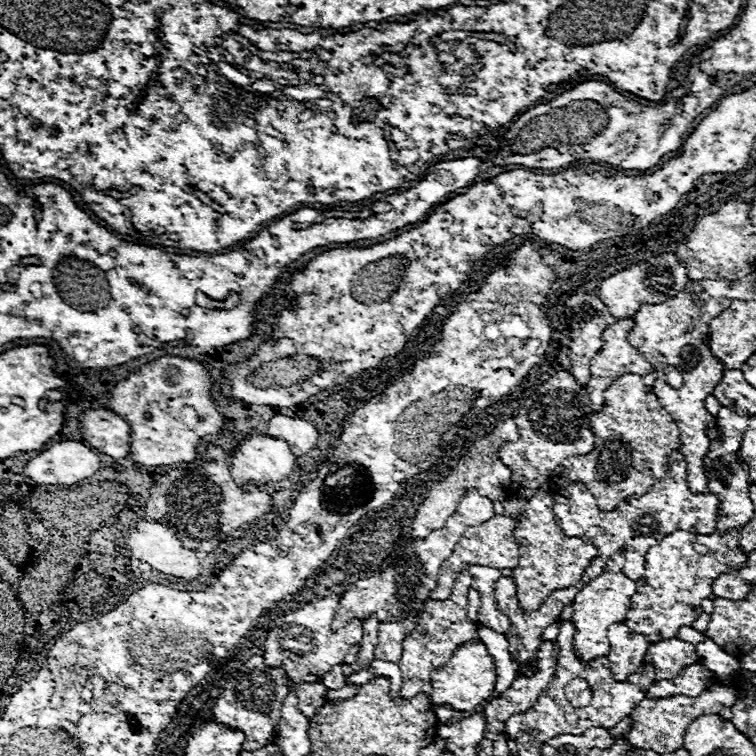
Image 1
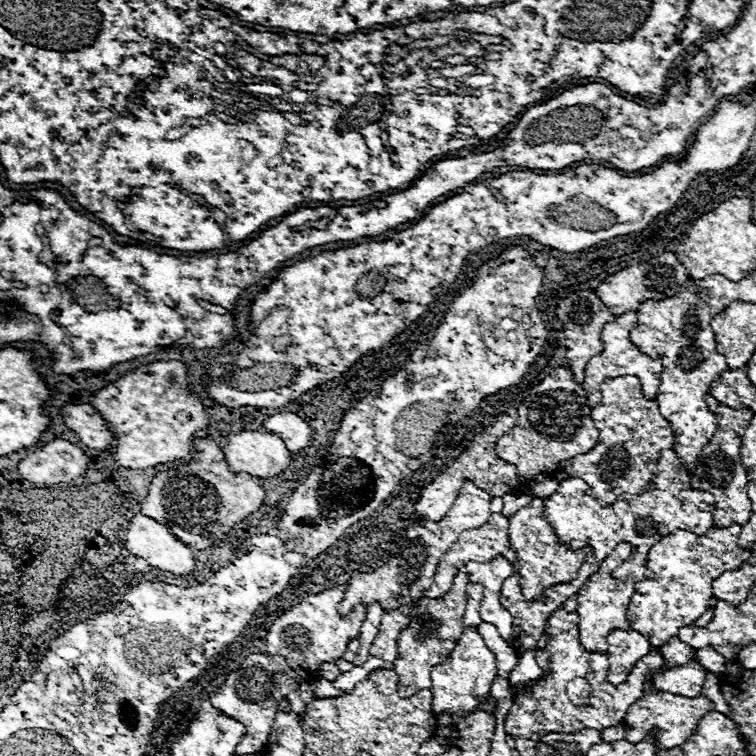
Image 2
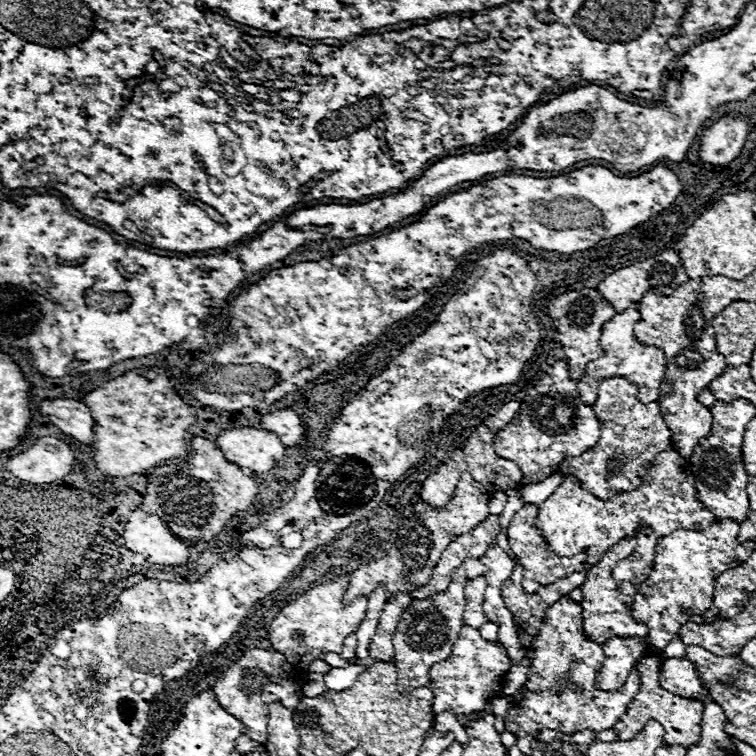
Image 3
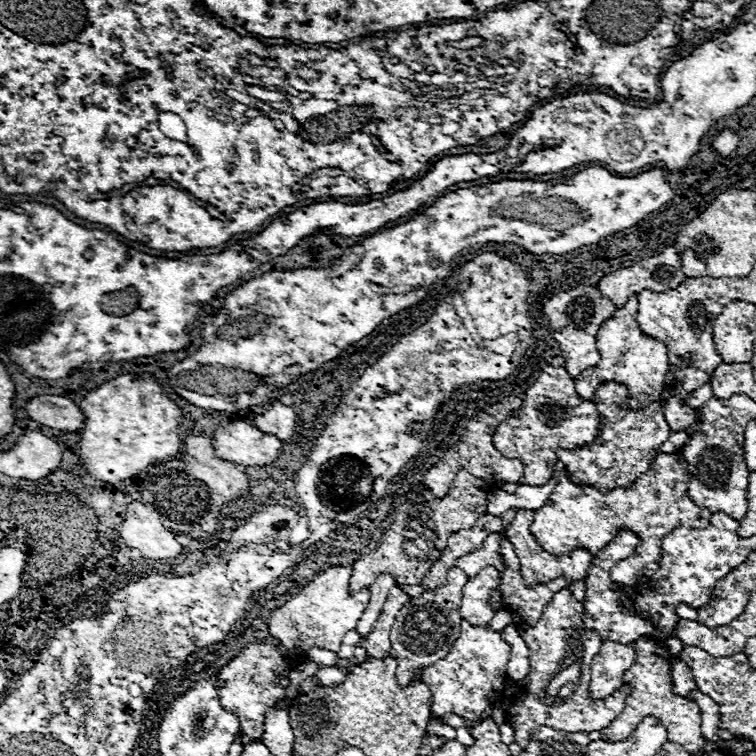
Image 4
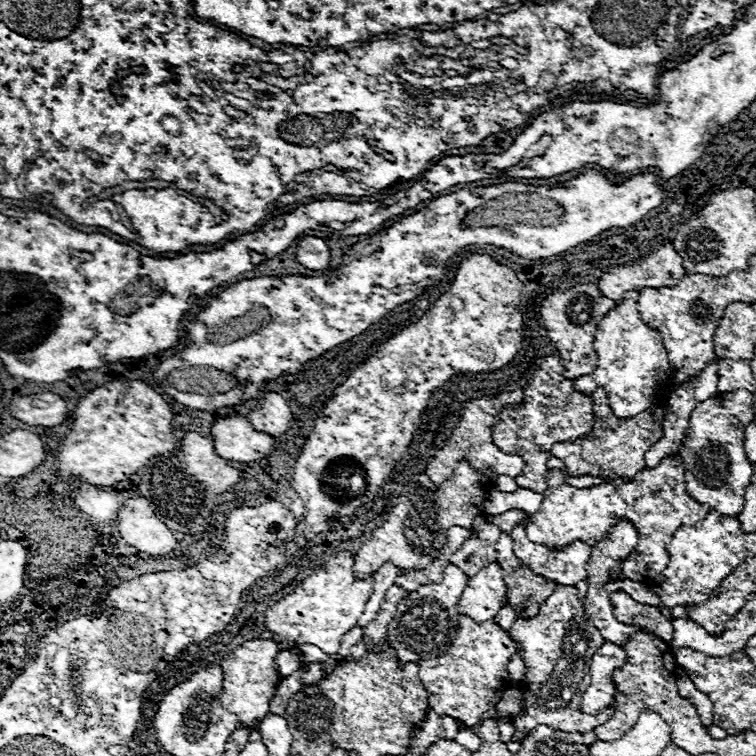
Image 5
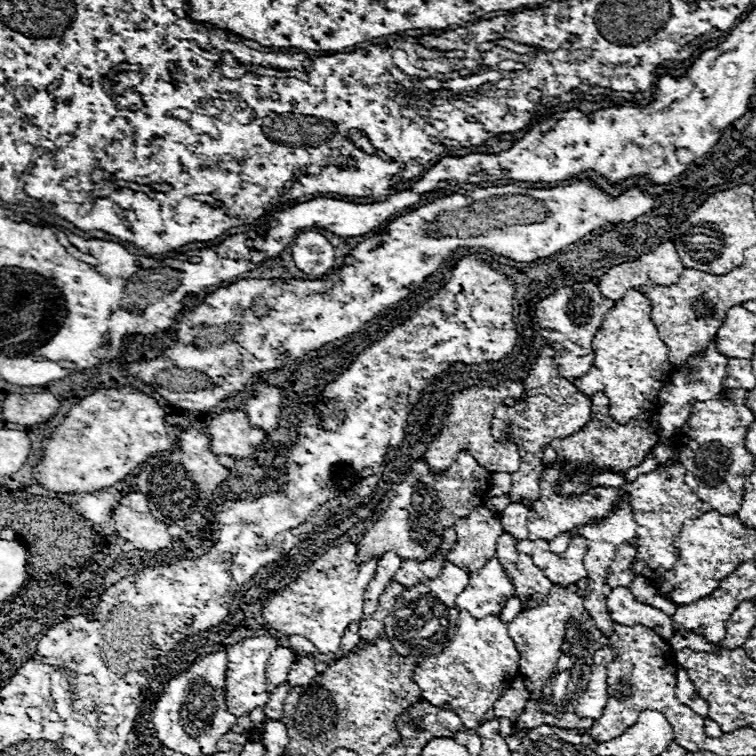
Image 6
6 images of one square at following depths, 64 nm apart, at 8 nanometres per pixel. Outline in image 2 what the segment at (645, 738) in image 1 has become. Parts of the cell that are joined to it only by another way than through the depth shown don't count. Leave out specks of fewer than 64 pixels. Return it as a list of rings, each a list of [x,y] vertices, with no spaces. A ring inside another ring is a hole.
[[[652,678],[646,680],[644,686],[644,698],[640,702],[632,704],[632,710],[628,710],[628,718],[624,718],[624,738],[628,742],[640,742],[644,736],[650,734],[654,726],[660,730],[660,740],[658,748],[668,750],[674,746],[684,746],[684,742],[694,734],[700,718],[712,710],[714,704],[707,697],[700,695],[696,698],[687,698],[684,696],[674,696],[674,694],[660,694],[660,690],[652,690]]]

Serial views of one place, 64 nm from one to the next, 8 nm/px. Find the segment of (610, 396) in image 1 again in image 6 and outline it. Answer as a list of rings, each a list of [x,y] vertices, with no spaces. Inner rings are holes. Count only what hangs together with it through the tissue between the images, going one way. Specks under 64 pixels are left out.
[[[596,392],[592,396],[592,420],[588,422],[588,426],[584,426],[582,430],[578,430],[576,434],[568,436],[568,438],[556,438],[556,442],[552,442],[554,450],[558,452],[558,456],[564,462],[580,462],[580,464],[596,464],[598,468],[602,466],[610,466],[614,472],[626,472],[632,466],[638,466],[644,462],[648,450],[658,442],[660,436],[660,424],[656,418],[656,410],[644,412],[636,418],[632,418],[632,422],[628,424],[618,424],[612,420],[610,412],[608,412],[608,398],[602,392]]]

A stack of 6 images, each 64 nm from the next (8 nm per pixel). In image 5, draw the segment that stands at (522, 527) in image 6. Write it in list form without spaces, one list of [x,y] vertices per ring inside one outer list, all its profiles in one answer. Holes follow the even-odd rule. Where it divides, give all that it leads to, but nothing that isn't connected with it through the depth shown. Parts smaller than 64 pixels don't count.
[[[511,509],[498,516],[489,516],[490,522],[496,524],[503,532],[509,532],[521,520],[528,518],[526,512],[519,509]]]

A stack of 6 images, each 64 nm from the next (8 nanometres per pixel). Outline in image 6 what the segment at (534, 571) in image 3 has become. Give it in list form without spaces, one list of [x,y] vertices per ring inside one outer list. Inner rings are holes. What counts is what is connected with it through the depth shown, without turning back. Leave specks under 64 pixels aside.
[[[572,536],[568,550],[564,554],[552,554],[549,543],[544,539],[539,540],[516,540],[516,548],[524,554],[530,554],[536,566],[542,568],[546,578],[550,578],[554,584],[574,584],[580,578],[586,578],[584,568],[584,554],[587,550],[587,540],[582,536]]]

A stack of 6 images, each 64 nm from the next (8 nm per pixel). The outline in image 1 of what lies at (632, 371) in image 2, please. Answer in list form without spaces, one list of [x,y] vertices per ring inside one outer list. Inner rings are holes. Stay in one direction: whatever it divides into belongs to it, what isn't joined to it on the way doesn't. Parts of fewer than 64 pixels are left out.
[[[620,318],[612,326],[608,326],[604,330],[604,334],[602,334],[604,348],[592,358],[592,362],[590,362],[590,380],[584,386],[588,396],[590,396],[590,402],[592,402],[594,410],[600,410],[600,406],[604,404],[604,396],[602,394],[604,394],[606,386],[610,386],[616,378],[620,378],[624,374],[630,374],[630,372],[636,372],[640,376],[647,376],[654,372],[654,366],[636,348],[630,346],[630,342],[626,338],[630,326],[634,326],[634,318]]]

